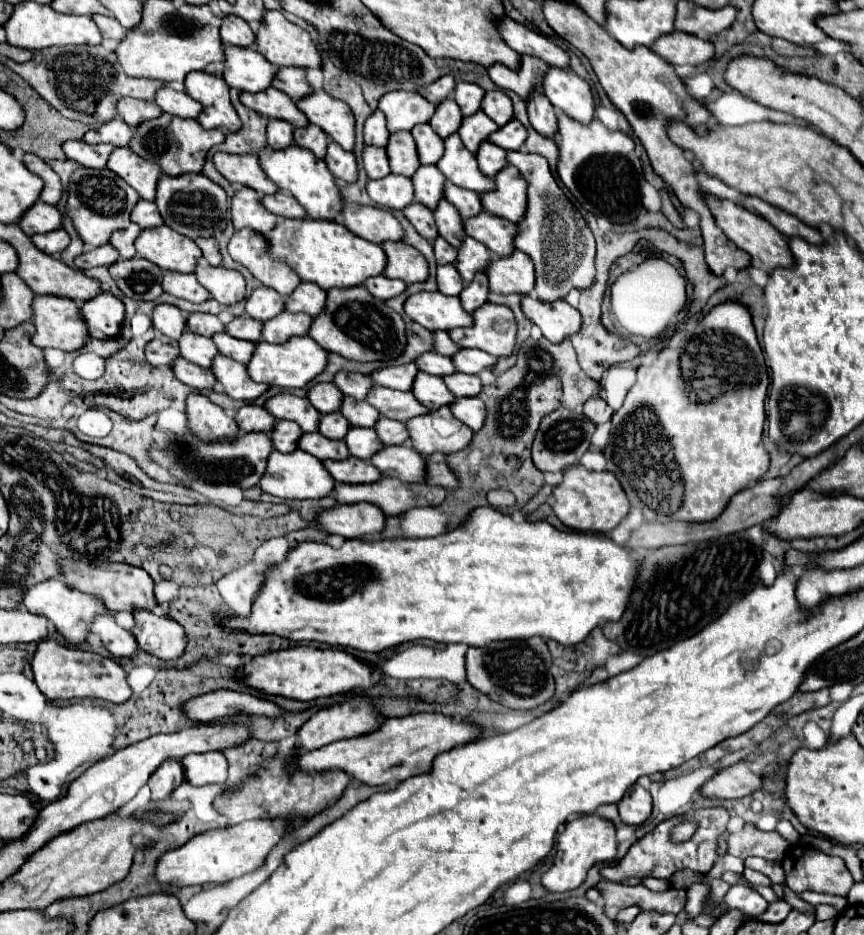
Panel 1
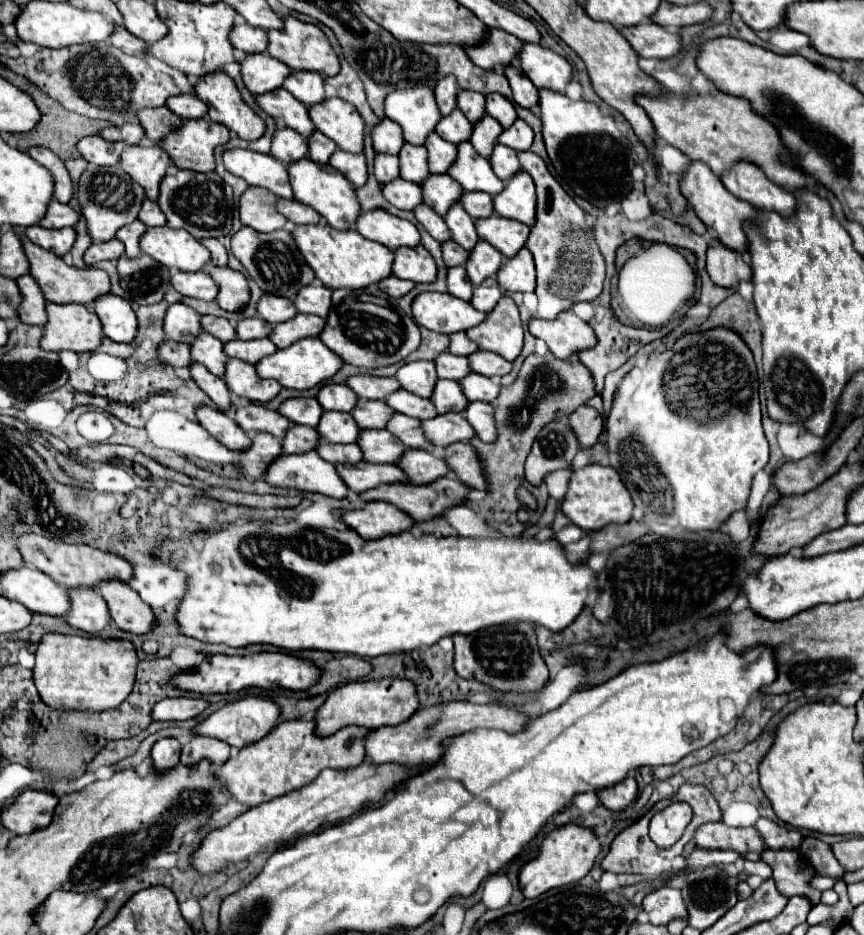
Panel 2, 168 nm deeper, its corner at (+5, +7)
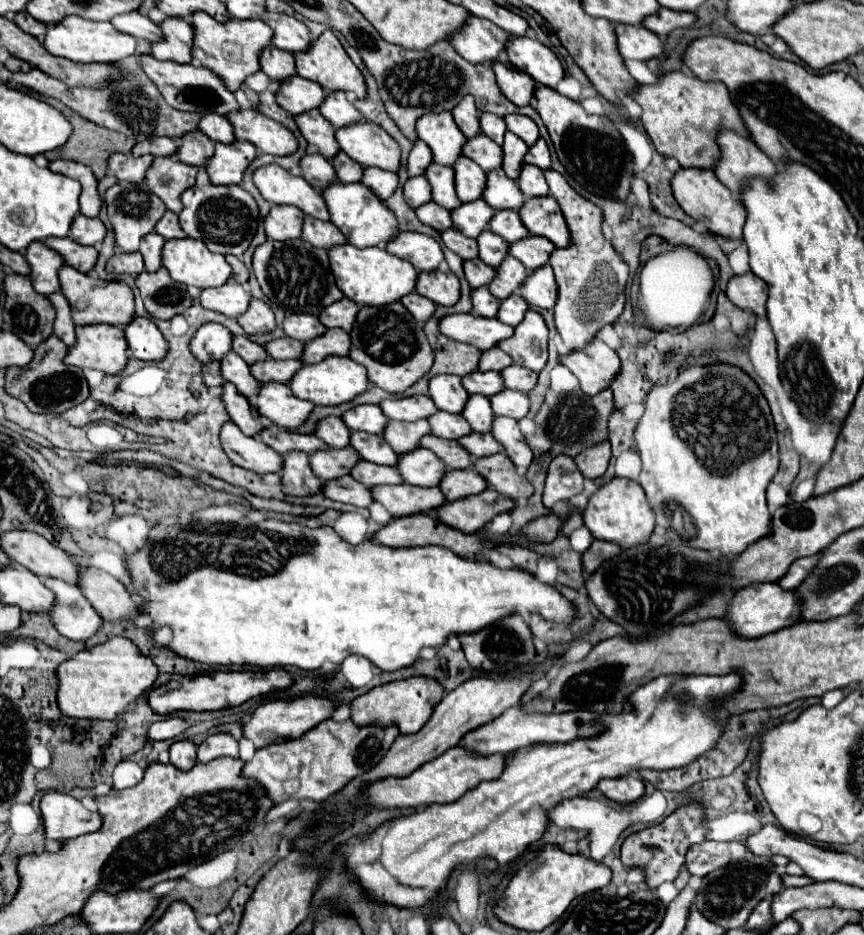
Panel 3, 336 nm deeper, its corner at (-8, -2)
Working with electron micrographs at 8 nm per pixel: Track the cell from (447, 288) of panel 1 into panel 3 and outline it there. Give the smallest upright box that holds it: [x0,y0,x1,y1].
[471,286,501,318]

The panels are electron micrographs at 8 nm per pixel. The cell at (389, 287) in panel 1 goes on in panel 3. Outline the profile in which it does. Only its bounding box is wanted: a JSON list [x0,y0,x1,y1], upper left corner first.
[401,292,435,322]

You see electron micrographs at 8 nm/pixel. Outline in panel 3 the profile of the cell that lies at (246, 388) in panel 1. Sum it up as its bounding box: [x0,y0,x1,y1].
[255,382,315,430]

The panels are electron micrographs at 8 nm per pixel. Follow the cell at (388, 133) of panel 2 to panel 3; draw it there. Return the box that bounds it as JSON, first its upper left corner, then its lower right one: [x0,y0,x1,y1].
[407,140,433,176]

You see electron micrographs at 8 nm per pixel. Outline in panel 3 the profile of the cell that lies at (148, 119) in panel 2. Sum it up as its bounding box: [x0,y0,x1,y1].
[177,132,215,168]

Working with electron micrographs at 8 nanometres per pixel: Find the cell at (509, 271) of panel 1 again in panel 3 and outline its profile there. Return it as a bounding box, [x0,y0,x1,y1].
[519,264,557,310]

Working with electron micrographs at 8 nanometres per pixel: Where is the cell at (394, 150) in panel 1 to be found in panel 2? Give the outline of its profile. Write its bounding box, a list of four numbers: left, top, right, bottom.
[398,143,430,183]

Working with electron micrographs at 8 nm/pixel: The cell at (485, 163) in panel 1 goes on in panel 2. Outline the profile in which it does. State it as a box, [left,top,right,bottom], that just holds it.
[490,143,520,179]

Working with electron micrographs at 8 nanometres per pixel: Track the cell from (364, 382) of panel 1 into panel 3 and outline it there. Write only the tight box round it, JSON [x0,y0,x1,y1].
[381,396,437,422]

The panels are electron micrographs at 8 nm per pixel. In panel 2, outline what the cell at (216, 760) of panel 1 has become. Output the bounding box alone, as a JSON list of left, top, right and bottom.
[182,737,230,767]

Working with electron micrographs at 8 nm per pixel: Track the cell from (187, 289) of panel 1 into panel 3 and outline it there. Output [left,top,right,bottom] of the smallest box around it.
[199,277,251,318]

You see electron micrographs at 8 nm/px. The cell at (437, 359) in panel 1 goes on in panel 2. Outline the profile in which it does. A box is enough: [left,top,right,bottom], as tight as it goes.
[434,351,470,381]

